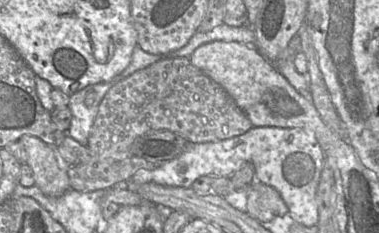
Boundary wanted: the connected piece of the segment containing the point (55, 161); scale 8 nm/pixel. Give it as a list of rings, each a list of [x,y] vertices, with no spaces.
[[[30,135],[22,136],[17,142],[19,142],[26,151],[27,165],[33,170],[35,185],[38,186],[45,195],[59,197],[70,190],[67,165],[57,150],[57,146],[50,146],[38,137]]]

